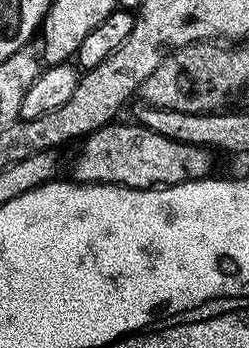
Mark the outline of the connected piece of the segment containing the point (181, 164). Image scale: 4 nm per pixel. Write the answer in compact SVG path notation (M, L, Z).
M116 120L109 126L101 127L97 132L87 135L78 143L79 151L71 162L70 177L76 182L107 182L110 186L128 186L134 190L154 190L161 186L176 186L182 182L195 182L198 178L208 177L212 173L212 151L206 146L185 144L181 140L169 140L149 128L134 121Z

